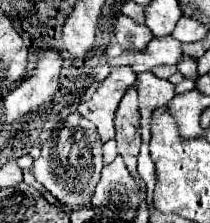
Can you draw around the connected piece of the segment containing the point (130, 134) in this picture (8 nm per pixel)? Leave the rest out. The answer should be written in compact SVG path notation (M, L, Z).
M130 87L118 109L116 109L116 143L118 143L118 155L124 157L124 163L132 177L138 177L136 171L136 157L140 151L140 113L138 113L138 93L136 87Z

